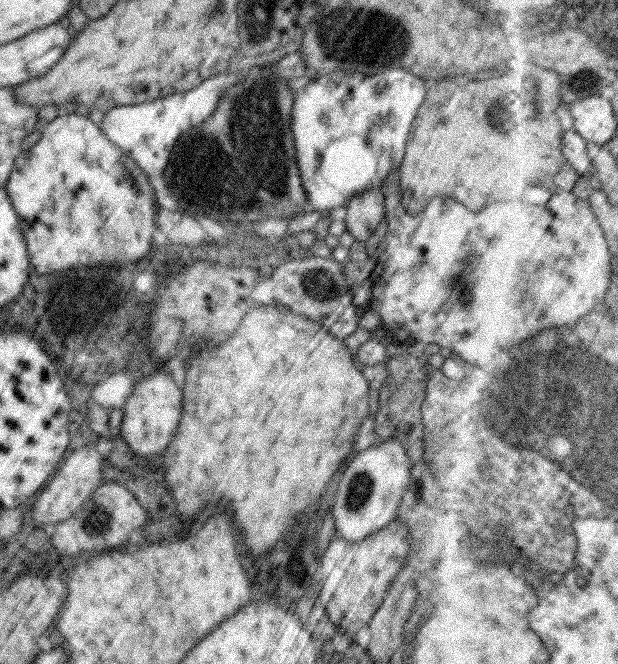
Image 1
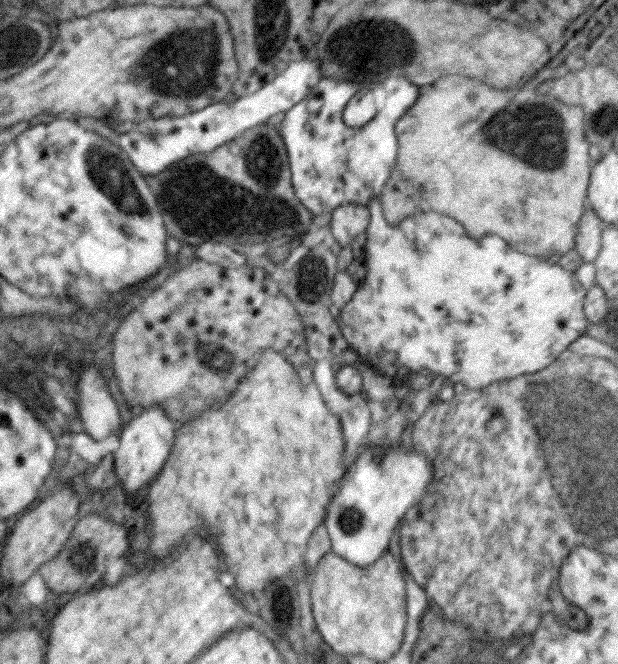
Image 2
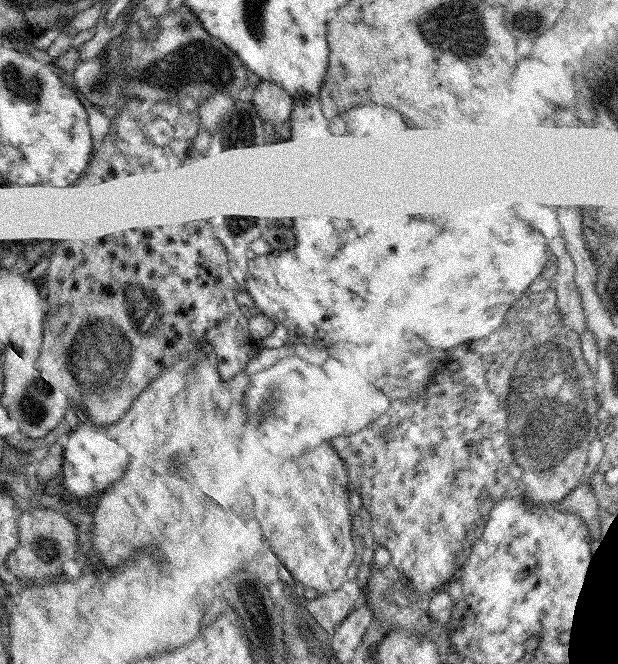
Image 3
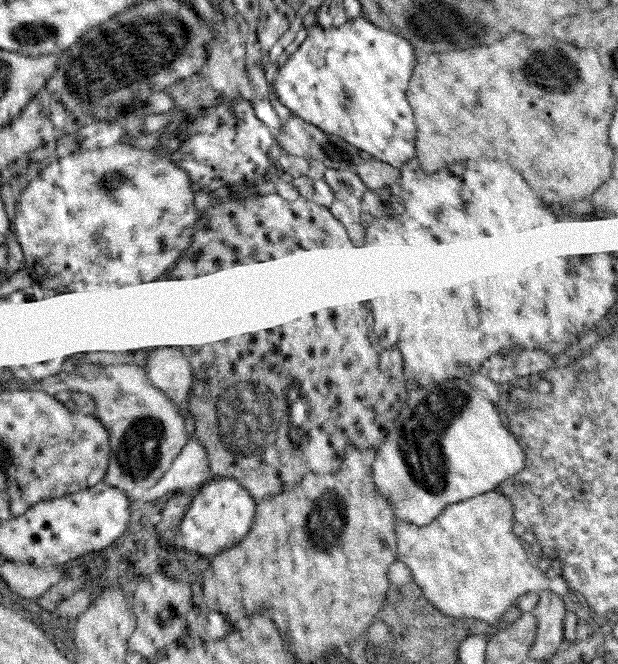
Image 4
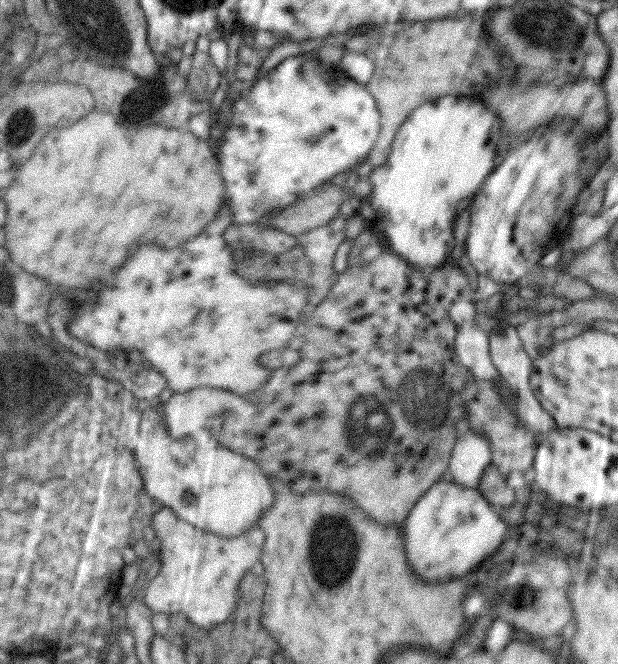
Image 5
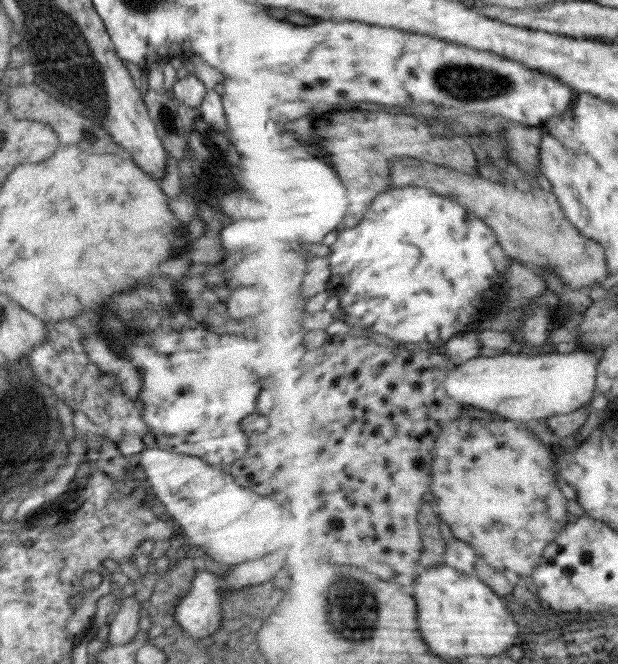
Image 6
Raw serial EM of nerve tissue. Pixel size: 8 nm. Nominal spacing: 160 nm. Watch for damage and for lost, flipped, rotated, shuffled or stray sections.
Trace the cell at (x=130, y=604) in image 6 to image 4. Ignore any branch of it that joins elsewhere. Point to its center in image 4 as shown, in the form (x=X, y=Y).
(x=550, y=611)

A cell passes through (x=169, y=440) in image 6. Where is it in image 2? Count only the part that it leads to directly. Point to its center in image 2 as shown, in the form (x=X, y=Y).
(x=493, y=316)

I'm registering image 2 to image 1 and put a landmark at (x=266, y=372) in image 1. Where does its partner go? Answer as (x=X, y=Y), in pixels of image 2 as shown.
(x=254, y=384)

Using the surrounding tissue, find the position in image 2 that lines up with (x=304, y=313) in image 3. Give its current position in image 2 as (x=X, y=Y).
(x=378, y=355)

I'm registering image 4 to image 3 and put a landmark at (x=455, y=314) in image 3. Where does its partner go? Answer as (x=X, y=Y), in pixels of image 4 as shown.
(x=567, y=339)

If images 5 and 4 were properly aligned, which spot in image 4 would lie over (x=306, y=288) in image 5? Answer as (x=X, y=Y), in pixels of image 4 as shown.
(x=359, y=233)

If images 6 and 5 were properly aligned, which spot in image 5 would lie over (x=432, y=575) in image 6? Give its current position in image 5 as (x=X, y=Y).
(x=436, y=515)

